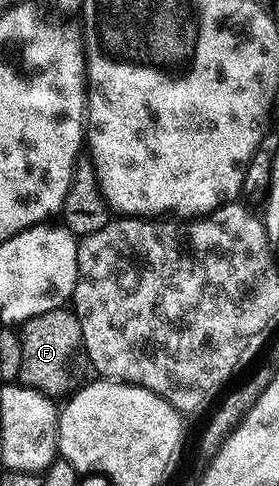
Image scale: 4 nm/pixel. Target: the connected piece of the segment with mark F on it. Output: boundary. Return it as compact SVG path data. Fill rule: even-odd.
M73 309L53 310L35 318L29 318L21 323L20 337L23 355L20 359L18 378L21 385L41 394L47 394L55 400L65 399L83 385L84 347L80 320L74 315Z

